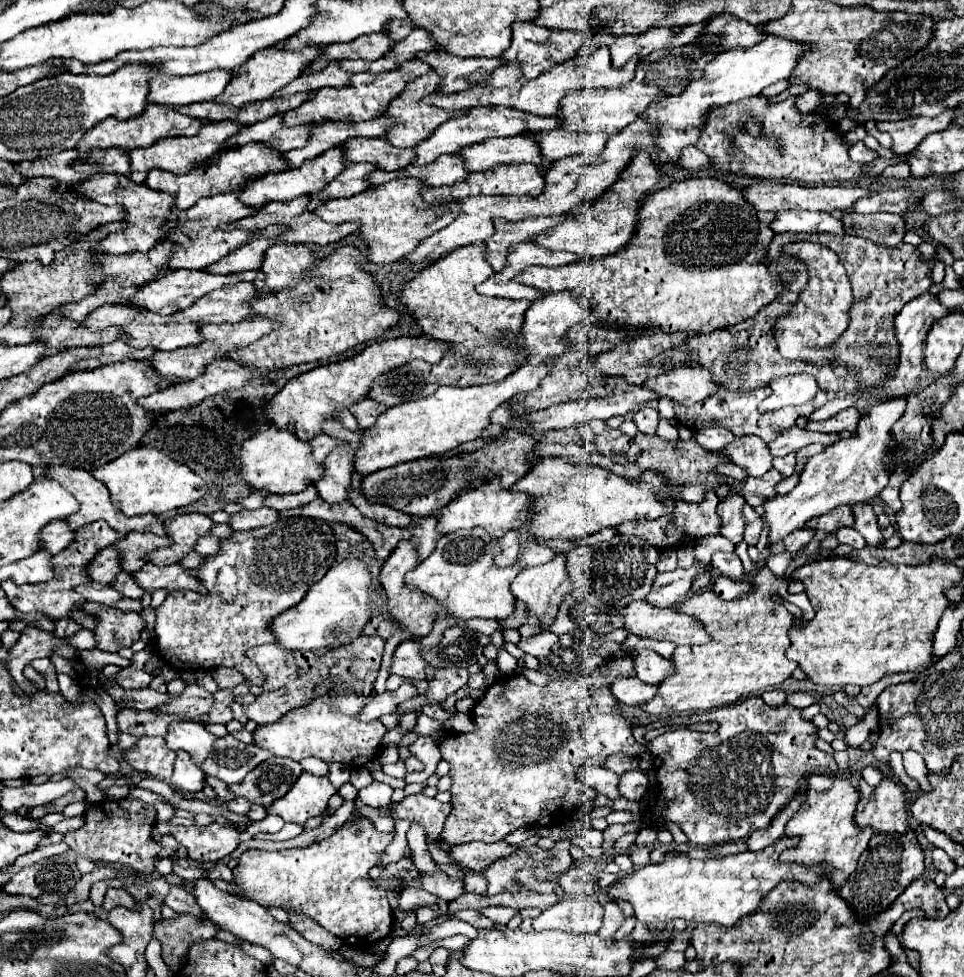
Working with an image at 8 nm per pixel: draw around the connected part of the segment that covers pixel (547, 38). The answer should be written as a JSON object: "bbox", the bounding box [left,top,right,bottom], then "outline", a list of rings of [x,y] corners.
{"bbox":[499,20,593,80],"outline":[[[531,20],[527,22],[515,22],[513,24],[513,40],[511,46],[499,56],[505,64],[511,62],[519,62],[521,74],[525,80],[537,78],[539,74],[551,70],[553,66],[569,60],[575,56],[575,52],[581,48],[583,42],[587,42],[593,34],[585,34],[585,32],[559,32],[559,30],[547,30],[541,26],[535,26]]]}

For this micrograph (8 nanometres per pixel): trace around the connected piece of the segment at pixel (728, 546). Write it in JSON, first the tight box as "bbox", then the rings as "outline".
{"bbox":[695,536,735,564],"outline":[[[707,536],[701,538],[699,542],[695,542],[695,560],[701,564],[709,564],[711,556],[715,554],[715,550],[723,550],[723,552],[733,552],[735,544],[723,536]]]}

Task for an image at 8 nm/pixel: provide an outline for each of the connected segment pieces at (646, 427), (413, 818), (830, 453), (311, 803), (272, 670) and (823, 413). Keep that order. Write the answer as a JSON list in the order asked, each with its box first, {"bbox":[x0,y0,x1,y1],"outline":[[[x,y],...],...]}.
[{"bbox":[633,406,659,434],"outline":[[[645,406],[633,414],[633,422],[635,422],[637,430],[643,434],[655,434],[657,420],[659,420],[659,412],[649,406]]]},{"bbox":[387,794,451,850],"outline":[[[415,794],[415,796],[409,796],[405,798],[401,804],[393,804],[389,806],[387,810],[391,810],[391,814],[395,818],[405,818],[409,822],[421,822],[425,826],[425,832],[427,836],[431,836],[435,842],[439,842],[445,850],[449,850],[441,840],[441,828],[445,824],[445,818],[447,814],[451,812],[451,806],[449,804],[441,804],[439,800],[435,798],[427,798],[423,794]]]},{"bbox":[763,400,905,544],"outline":[[[889,400],[873,408],[867,408],[861,414],[857,426],[857,438],[839,440],[837,444],[827,446],[825,452],[811,456],[799,476],[799,484],[789,494],[773,496],[763,504],[765,508],[763,520],[769,526],[767,542],[775,544],[783,540],[793,530],[803,528],[811,518],[827,514],[837,506],[877,498],[879,492],[889,482],[889,474],[883,466],[883,456],[887,454],[887,446],[891,442],[889,432],[893,424],[903,416],[903,412],[905,412],[905,400]]]},{"bbox":[265,772,337,826],"outline":[[[305,772],[299,776],[295,786],[279,798],[279,802],[273,802],[265,810],[267,814],[281,816],[285,822],[303,826],[309,818],[319,816],[327,808],[327,802],[335,792],[337,790],[327,776],[313,776]]]},{"bbox":[245,644,297,692],"outline":[[[263,644],[257,648],[251,648],[245,652],[245,656],[259,666],[259,670],[265,674],[265,684],[261,686],[265,692],[279,690],[287,686],[287,682],[295,680],[297,668],[287,666],[287,656],[289,652],[283,650],[281,646],[273,644]]]},{"bbox":[809,386,863,421],"outline":[[[858,386],[858,392],[855,395],[847,395],[843,399],[836,398],[828,401],[823,407],[816,409],[809,417],[809,420],[819,421],[827,419],[838,412],[855,406],[857,401],[863,396],[861,386]]]}]

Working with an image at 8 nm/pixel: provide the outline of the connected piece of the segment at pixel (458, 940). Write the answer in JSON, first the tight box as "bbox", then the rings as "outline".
{"bbox":[428,934,470,951],"outline":[[[457,934],[453,937],[445,938],[444,940],[436,940],[435,942],[431,942],[431,944],[428,944],[428,946],[436,945],[440,947],[445,947],[445,949],[451,951],[465,947],[469,942],[470,940],[468,940],[466,936]]]}

